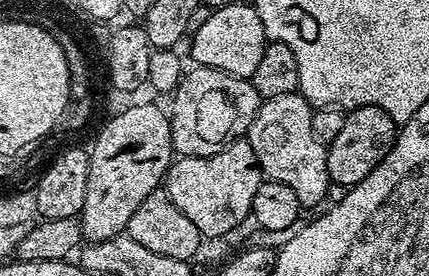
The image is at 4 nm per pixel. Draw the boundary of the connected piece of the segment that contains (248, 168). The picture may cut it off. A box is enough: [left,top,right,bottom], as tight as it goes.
[163,139,263,238]

